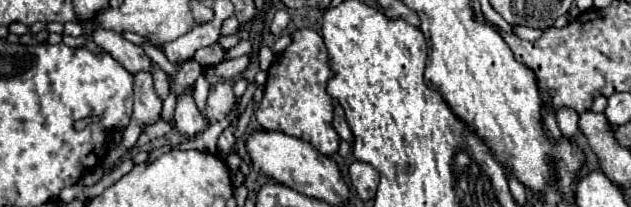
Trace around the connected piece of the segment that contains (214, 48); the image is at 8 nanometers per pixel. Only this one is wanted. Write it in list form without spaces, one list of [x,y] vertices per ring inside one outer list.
[[[214,43],[214,45],[206,47],[206,49],[198,49],[196,55],[194,55],[194,59],[196,59],[202,67],[208,67],[208,65],[218,65],[218,63],[222,61],[222,55],[224,55],[222,47],[220,47],[218,43]]]

